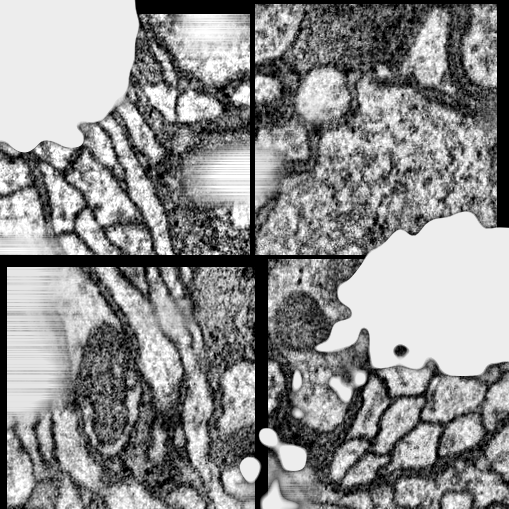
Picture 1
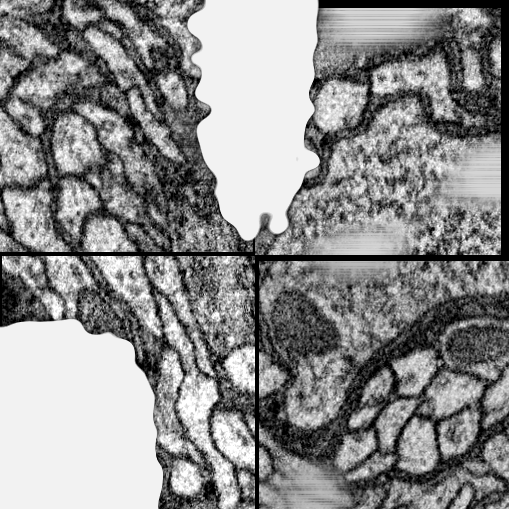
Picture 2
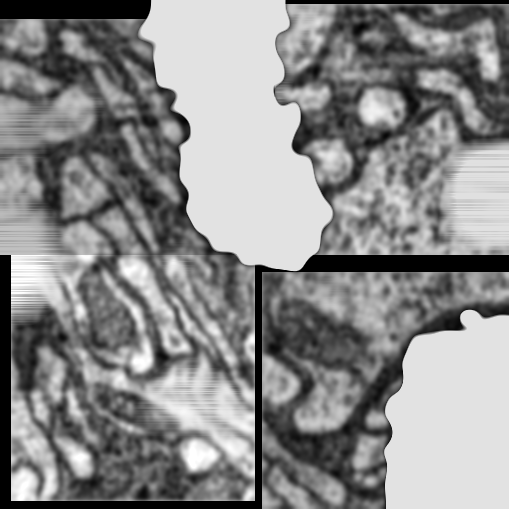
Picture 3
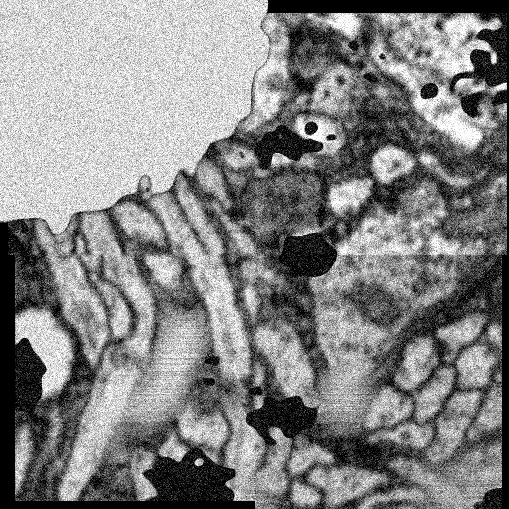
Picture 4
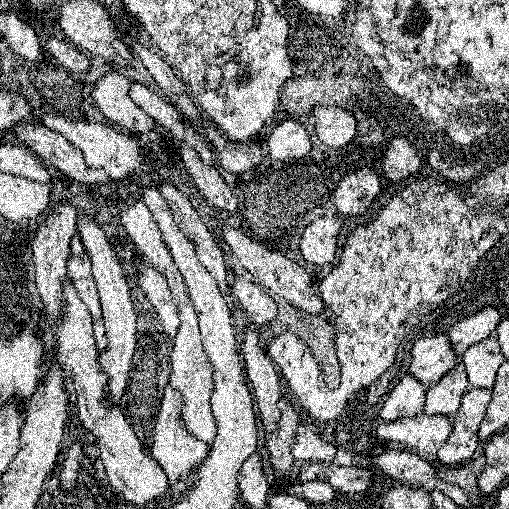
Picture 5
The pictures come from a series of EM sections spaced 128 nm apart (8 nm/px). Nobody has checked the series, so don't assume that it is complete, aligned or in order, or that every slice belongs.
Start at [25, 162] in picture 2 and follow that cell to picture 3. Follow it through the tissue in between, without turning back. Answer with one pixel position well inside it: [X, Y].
[18, 189]

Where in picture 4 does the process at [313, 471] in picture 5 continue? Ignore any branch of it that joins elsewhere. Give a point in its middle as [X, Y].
[344, 484]

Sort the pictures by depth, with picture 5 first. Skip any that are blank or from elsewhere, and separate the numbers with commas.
5, 4, 3, 2, 1

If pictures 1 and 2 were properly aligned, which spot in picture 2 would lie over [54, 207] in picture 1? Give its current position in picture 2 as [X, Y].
[57, 190]

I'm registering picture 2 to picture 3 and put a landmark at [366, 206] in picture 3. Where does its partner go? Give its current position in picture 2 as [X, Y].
[337, 211]

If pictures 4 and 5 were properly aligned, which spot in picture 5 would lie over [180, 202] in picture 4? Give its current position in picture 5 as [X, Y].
[172, 195]

